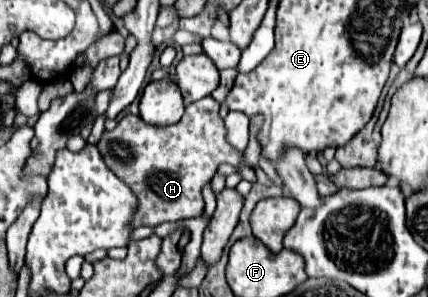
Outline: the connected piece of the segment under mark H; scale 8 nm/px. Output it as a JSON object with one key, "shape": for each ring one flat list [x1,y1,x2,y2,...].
{"shape":[[213,97,199,99,197,103,187,105,185,115,179,123,167,125,167,127,155,127,147,125,137,115,125,115,115,131,105,131,103,139,97,143,107,167,125,183,129,183,131,191,135,191,139,199,137,207,137,227,141,225,159,225,165,221,179,221,189,217,199,217,205,209,203,201,203,187,213,179,217,167,221,163,229,163,237,167,239,163,245,163,243,155,237,153,227,141,225,141,225,125,219,117,219,103]]}

